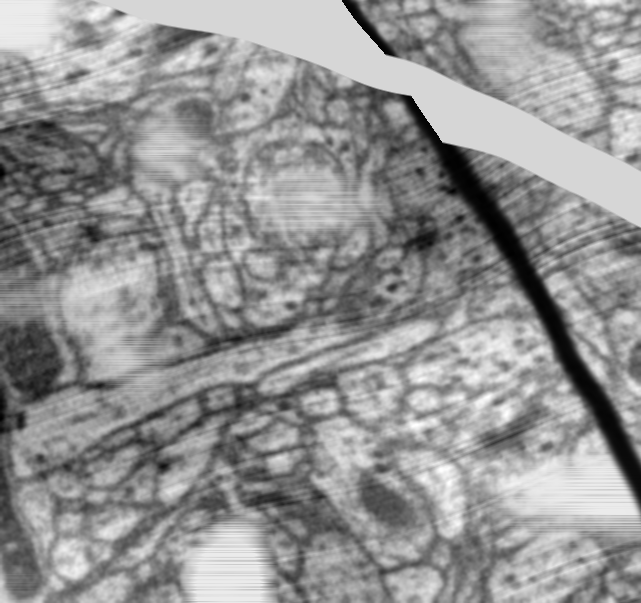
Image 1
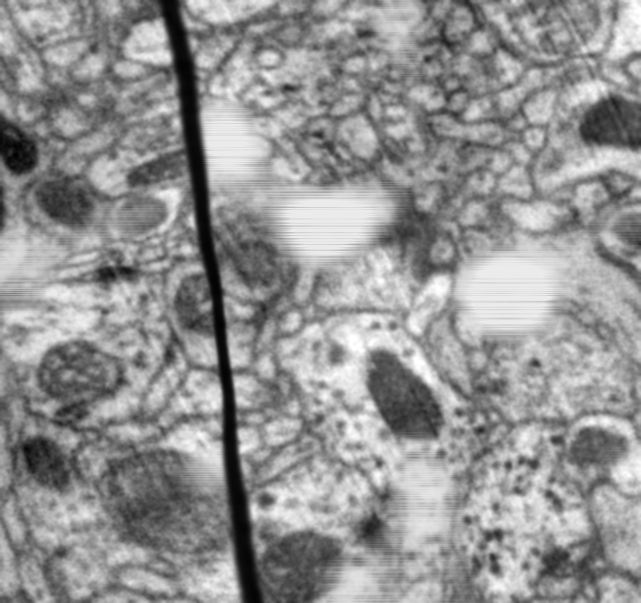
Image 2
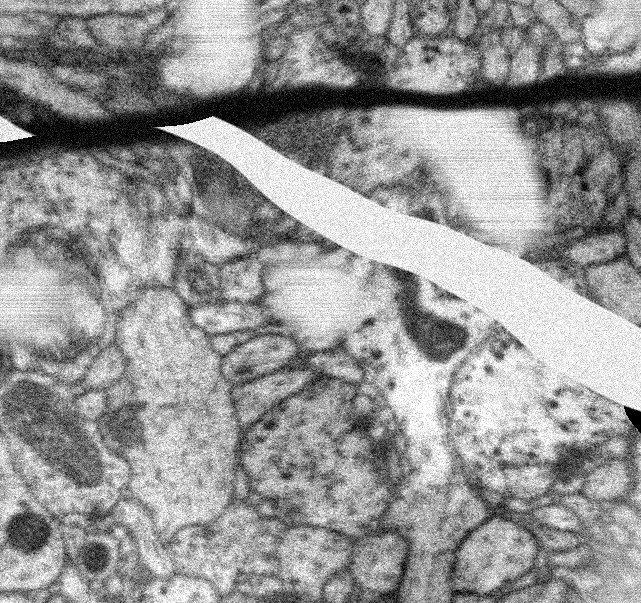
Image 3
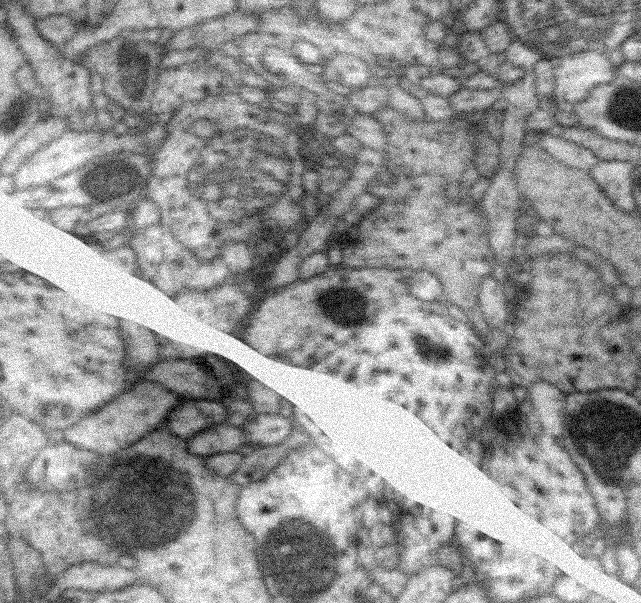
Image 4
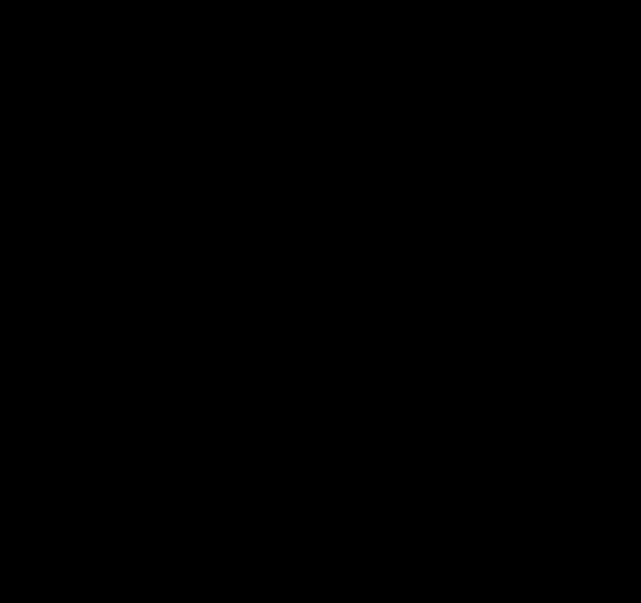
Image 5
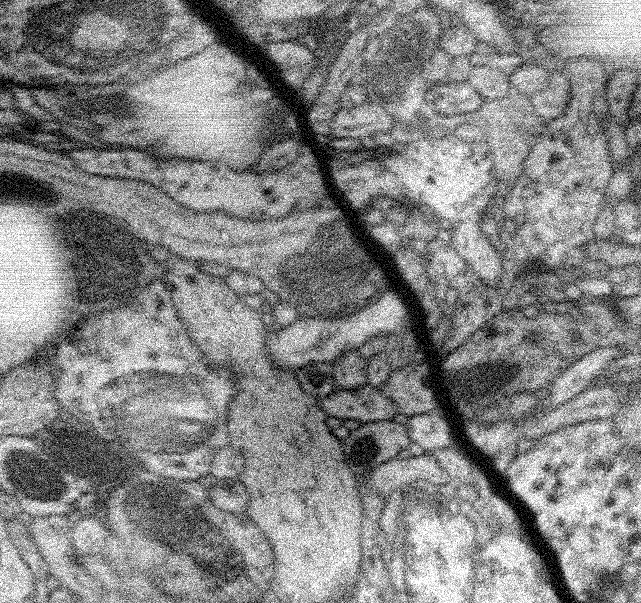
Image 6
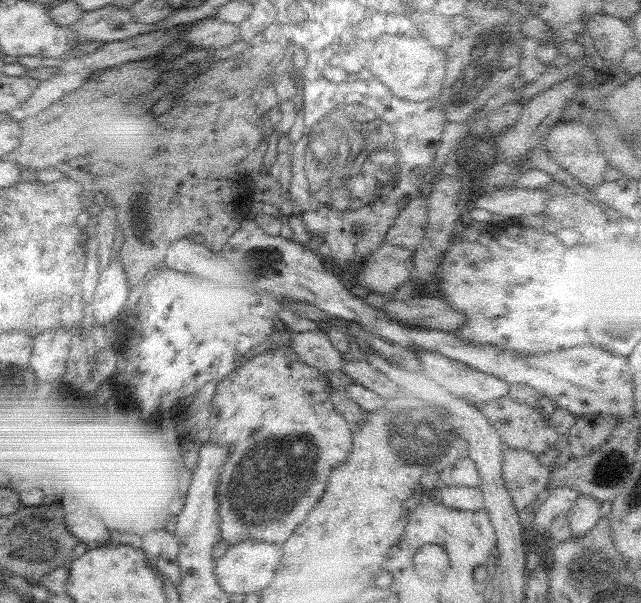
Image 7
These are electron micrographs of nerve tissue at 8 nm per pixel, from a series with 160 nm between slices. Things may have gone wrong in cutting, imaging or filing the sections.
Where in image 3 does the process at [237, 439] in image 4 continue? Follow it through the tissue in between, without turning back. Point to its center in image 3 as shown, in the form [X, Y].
[262, 356]

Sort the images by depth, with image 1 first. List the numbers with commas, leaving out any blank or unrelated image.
1, 7, 4, 2, 3, 6

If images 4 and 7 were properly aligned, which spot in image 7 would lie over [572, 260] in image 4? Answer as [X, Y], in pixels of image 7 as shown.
[43, 192]

